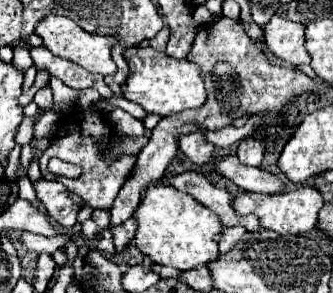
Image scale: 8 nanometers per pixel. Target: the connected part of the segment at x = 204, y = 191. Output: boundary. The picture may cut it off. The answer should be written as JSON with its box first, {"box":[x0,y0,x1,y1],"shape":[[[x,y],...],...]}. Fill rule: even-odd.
{"box":[170,172,260,230],"shape":[[[182,172],[182,174],[176,174],[170,178],[170,184],[174,188],[178,188],[180,192],[186,192],[190,194],[192,198],[196,198],[202,206],[206,206],[208,210],[212,210],[220,222],[224,226],[246,226],[246,230],[258,230],[260,228],[260,222],[256,216],[238,216],[230,204],[232,200],[232,194],[228,194],[226,190],[222,188],[216,188],[212,186],[204,174],[198,174],[198,172]]]}

